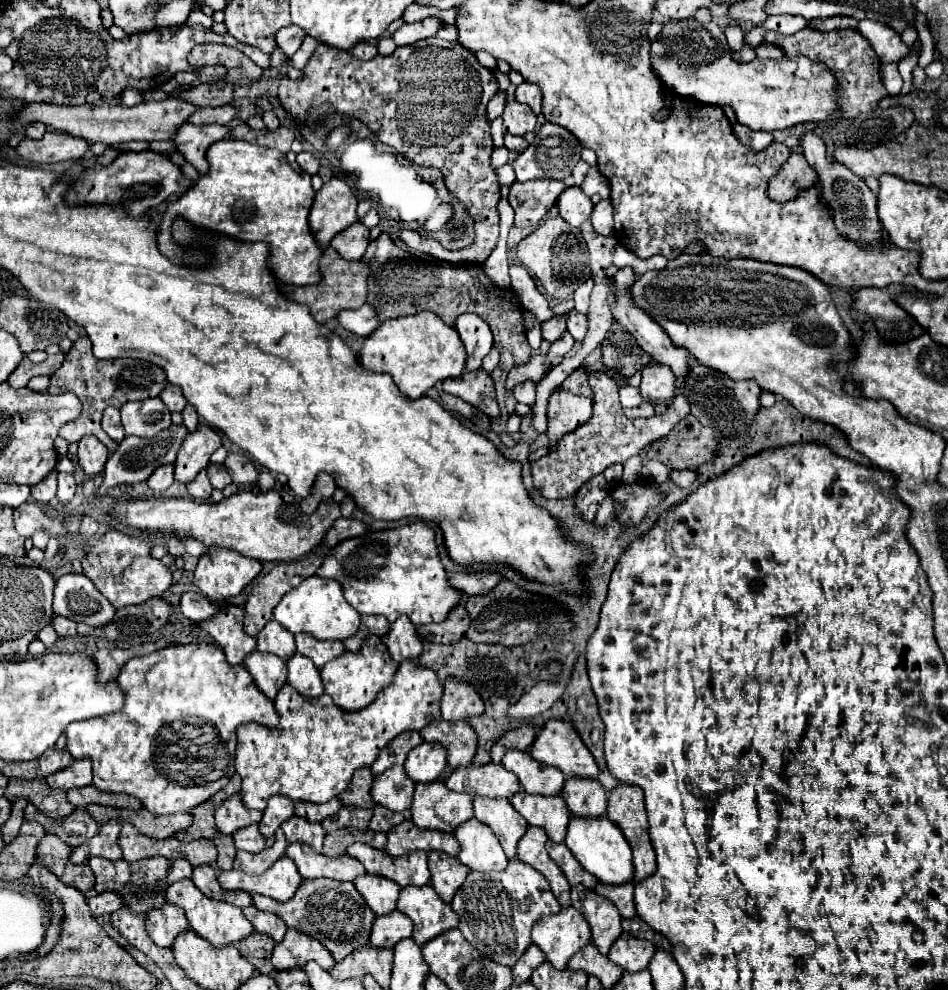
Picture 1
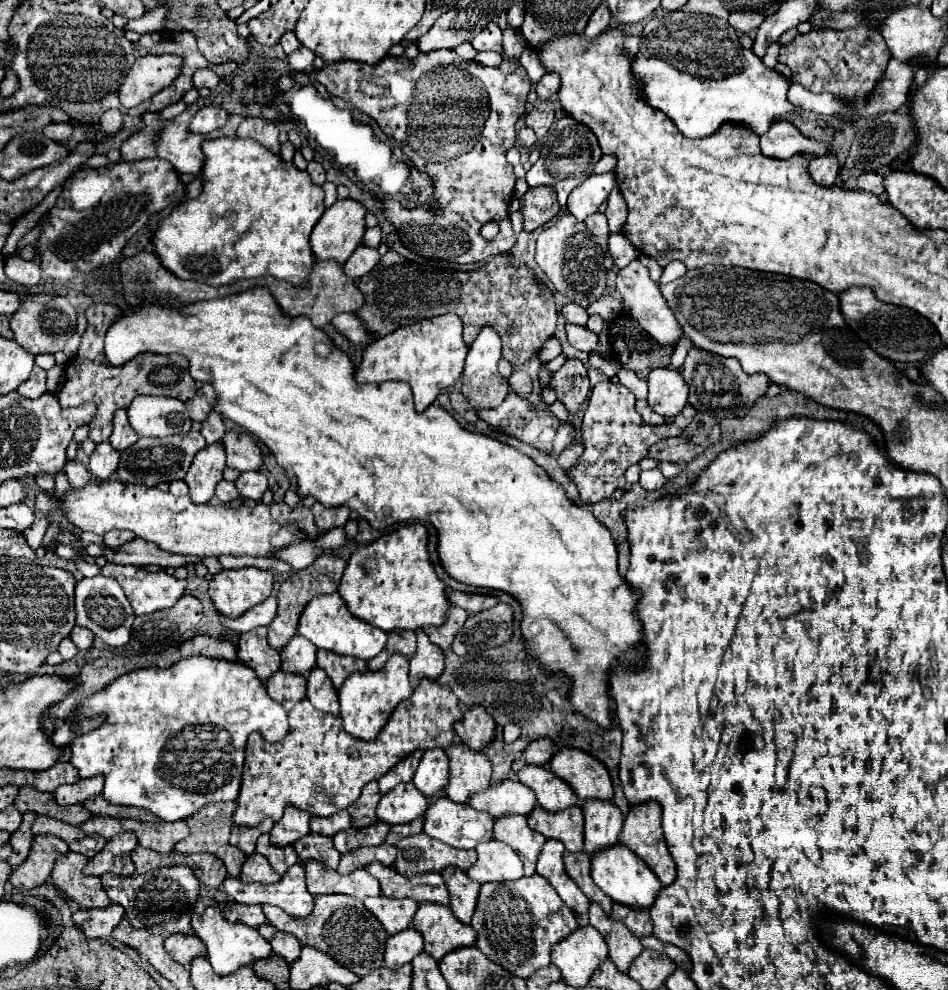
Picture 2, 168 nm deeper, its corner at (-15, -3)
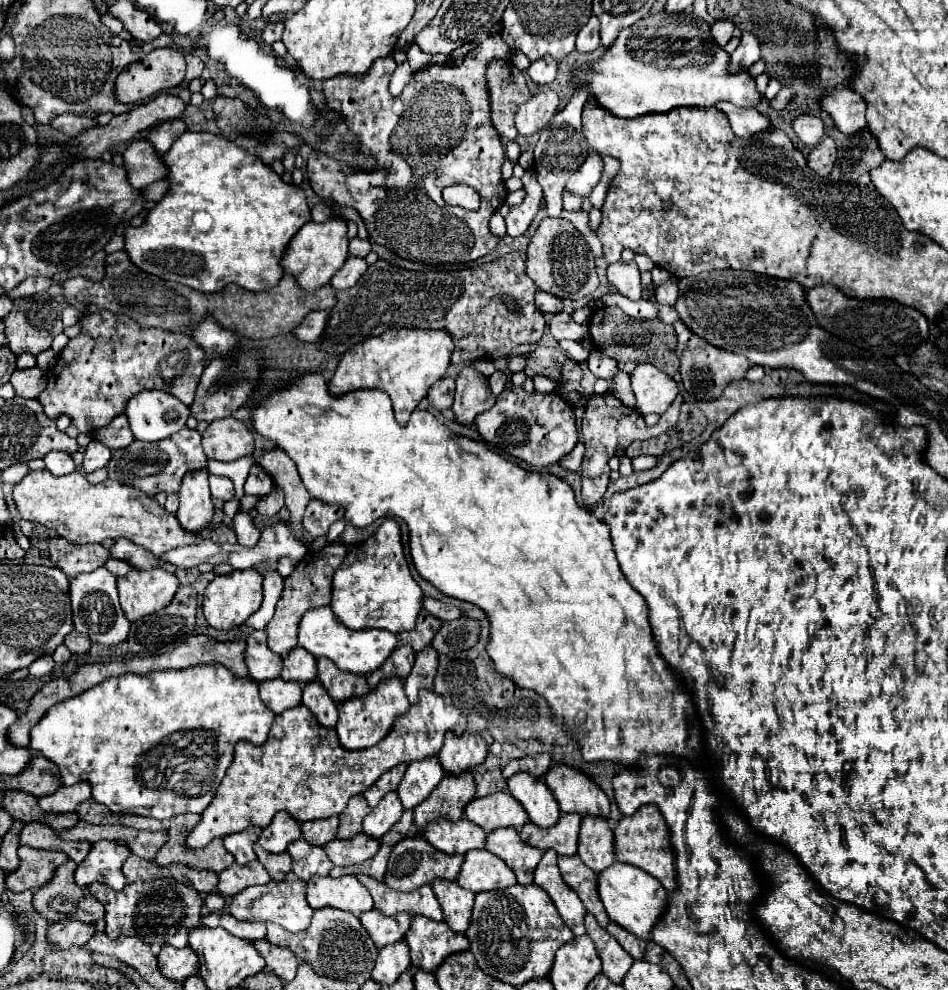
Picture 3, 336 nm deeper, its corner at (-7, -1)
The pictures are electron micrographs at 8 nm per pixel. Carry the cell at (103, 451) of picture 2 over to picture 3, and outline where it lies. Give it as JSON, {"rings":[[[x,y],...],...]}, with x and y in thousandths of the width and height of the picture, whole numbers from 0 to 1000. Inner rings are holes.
{"rings":[[[98,443],[98,445],[92,449],[92,456],[90,456],[88,476],[90,476],[90,478],[98,478],[98,476],[111,472],[111,470],[115,468],[115,464],[117,464],[117,456],[115,456],[109,447],[104,447],[104,445]]]}

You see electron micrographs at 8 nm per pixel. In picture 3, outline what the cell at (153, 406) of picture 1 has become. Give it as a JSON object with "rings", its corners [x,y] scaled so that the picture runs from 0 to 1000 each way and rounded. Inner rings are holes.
{"rings":[[[149,395],[138,401],[134,409],[134,421],[142,443],[170,445],[195,431],[199,423],[199,411],[187,401],[174,395]]]}

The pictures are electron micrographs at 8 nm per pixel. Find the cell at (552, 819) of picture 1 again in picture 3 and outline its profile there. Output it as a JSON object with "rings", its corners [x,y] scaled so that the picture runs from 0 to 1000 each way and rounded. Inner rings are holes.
{"rings":[[[609,821],[592,823],[590,831],[581,837],[569,837],[566,833],[554,831],[550,837],[550,847],[571,860],[585,858],[590,864],[607,864],[611,847],[613,825]]]}

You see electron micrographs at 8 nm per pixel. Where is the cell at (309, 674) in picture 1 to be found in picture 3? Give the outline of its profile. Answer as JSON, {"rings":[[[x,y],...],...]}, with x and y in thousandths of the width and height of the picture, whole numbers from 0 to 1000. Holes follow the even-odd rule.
{"rings":[[[328,688],[320,694],[320,712],[334,724],[341,734],[355,732],[355,712],[345,704],[345,698],[336,688]]]}

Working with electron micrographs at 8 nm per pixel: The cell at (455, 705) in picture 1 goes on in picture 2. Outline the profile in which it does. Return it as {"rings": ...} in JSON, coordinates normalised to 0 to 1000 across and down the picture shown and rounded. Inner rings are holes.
{"rings":[[[501,712],[493,716],[493,720],[484,730],[480,730],[480,740],[486,744],[491,753],[507,759],[522,742],[522,728],[512,718],[512,714]]]}

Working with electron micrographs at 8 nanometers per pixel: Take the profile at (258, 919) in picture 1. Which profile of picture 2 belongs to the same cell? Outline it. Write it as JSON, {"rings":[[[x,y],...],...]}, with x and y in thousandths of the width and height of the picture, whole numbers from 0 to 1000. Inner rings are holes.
{"rings":[[[277,932],[277,936],[271,936],[271,940],[286,953],[288,961],[299,967],[303,973],[309,973],[315,963],[318,963],[318,953],[303,942],[294,942],[290,940],[290,936],[286,936],[286,932]]]}

